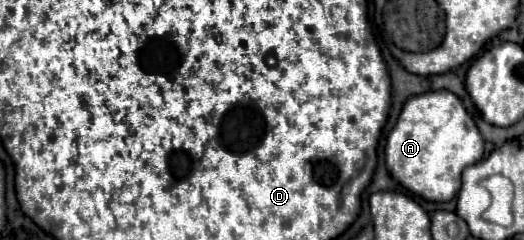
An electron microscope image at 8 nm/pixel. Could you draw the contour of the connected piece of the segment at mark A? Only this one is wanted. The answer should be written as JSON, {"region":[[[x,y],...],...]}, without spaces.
{"region":[[[427,91],[405,101],[385,145],[387,169],[411,193],[427,201],[451,201],[461,187],[465,167],[483,157],[483,137],[461,99],[447,91]]]}

